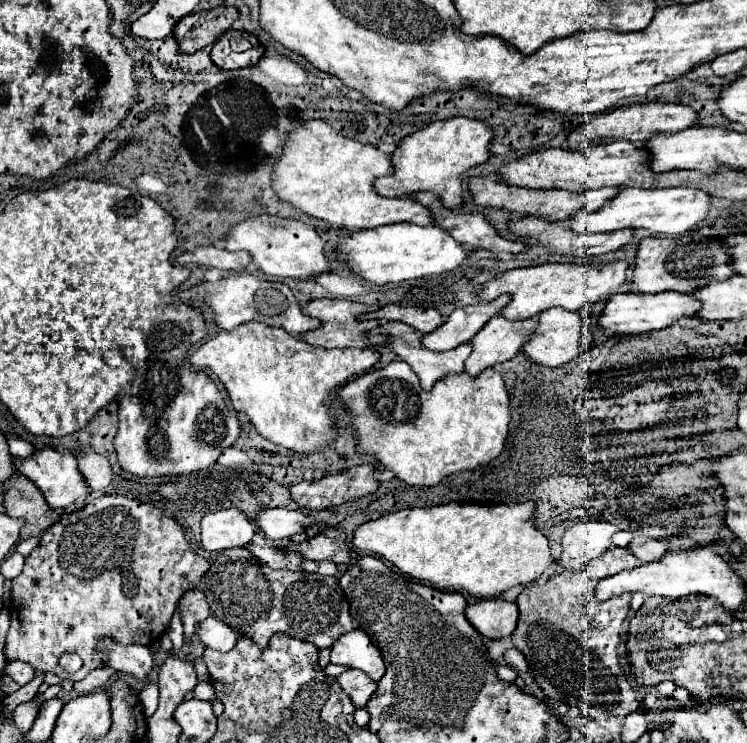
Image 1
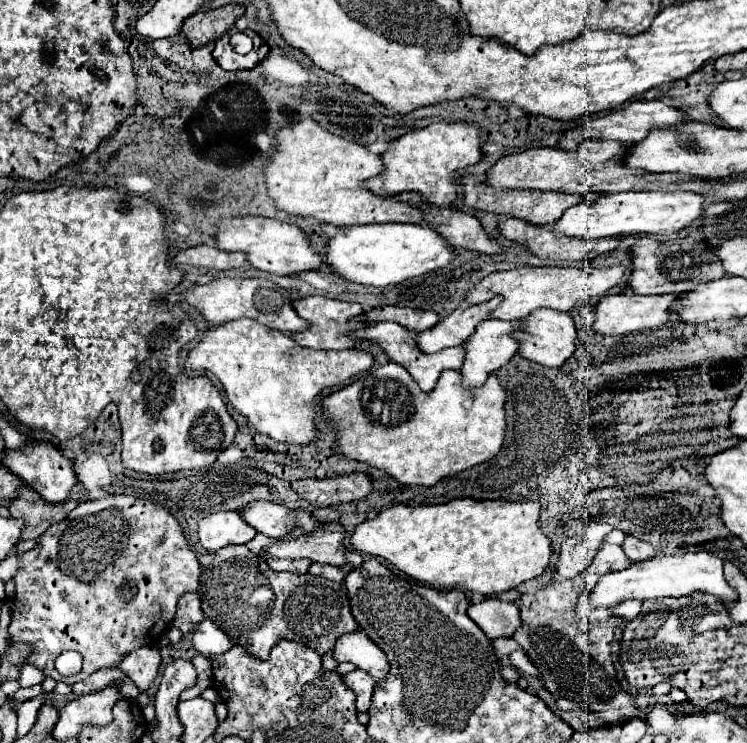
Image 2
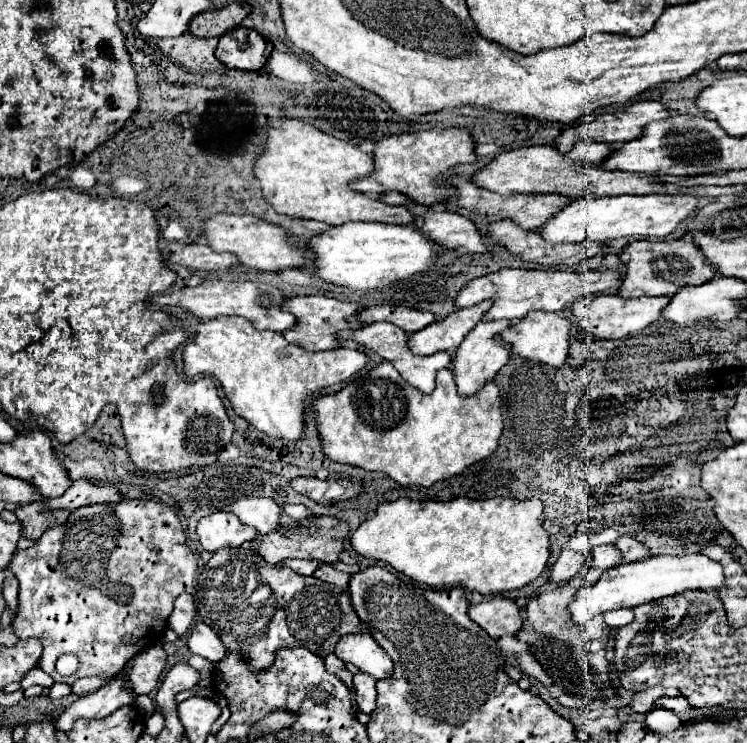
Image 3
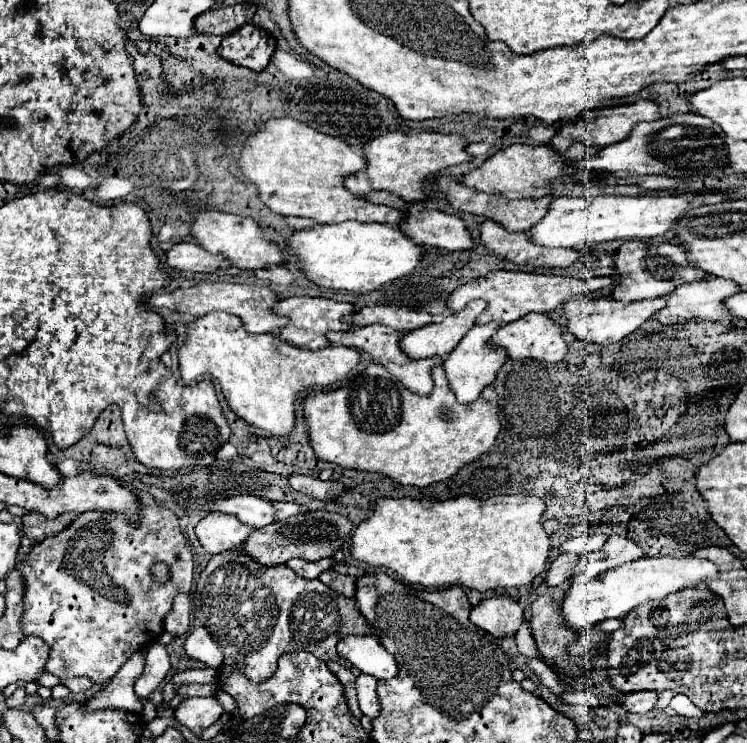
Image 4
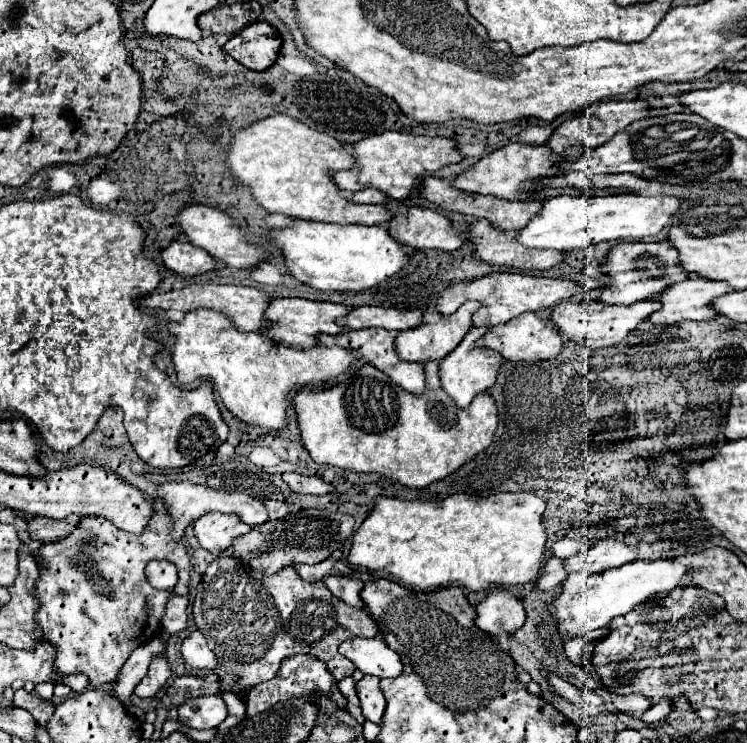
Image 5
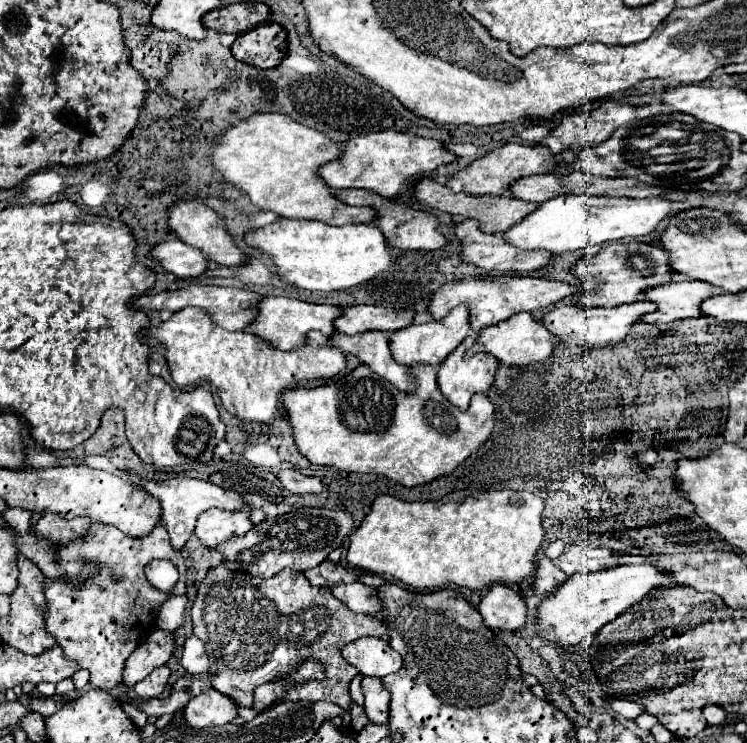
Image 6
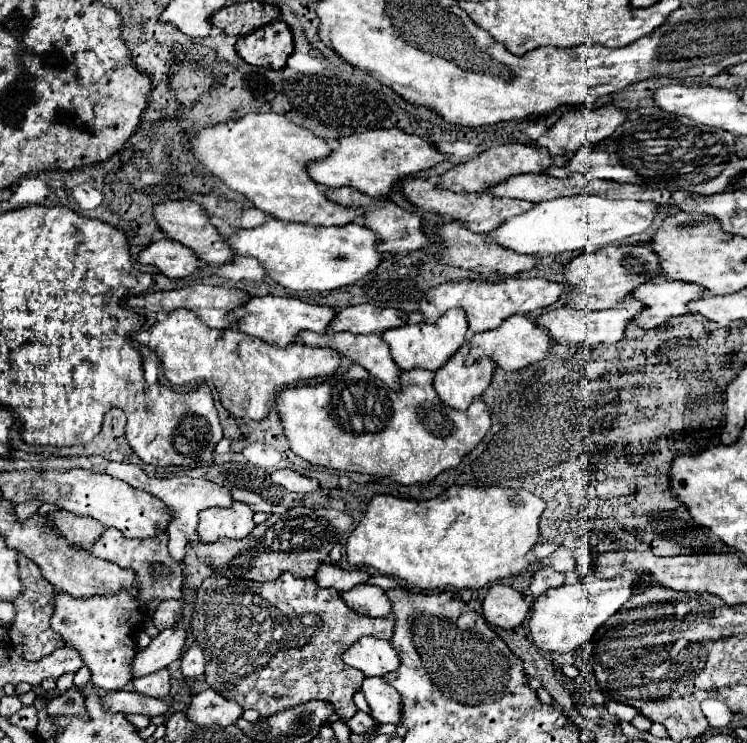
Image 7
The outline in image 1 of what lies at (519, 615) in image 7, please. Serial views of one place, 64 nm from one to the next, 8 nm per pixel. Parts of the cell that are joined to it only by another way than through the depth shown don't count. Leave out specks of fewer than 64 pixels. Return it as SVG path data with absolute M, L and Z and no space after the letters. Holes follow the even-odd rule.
M488 598L466 608L466 618L488 640L510 636L518 624L518 606L502 598Z

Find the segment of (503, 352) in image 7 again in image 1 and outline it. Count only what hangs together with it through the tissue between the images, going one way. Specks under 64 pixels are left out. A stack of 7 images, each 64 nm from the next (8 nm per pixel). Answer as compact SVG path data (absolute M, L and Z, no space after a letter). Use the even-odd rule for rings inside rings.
M550 308L536 316L538 328L532 332L522 352L536 364L562 366L580 354L582 324L578 312Z

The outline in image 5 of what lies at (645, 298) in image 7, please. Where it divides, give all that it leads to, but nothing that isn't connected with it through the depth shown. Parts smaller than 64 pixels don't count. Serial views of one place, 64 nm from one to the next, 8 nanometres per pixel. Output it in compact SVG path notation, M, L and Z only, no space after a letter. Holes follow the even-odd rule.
M686 278L684 282L670 284L660 292L662 308L648 316L652 324L668 326L682 320L710 320L716 316L710 300L730 292L728 284L704 278Z

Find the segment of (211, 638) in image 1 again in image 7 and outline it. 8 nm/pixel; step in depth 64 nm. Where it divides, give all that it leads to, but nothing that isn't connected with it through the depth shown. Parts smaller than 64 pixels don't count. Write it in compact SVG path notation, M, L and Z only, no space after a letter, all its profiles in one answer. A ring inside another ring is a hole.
M192 644L186 650L186 654L182 656L182 674L184 674L184 678L198 678L198 676L202 676L204 664L206 662L204 662L202 650L196 644Z

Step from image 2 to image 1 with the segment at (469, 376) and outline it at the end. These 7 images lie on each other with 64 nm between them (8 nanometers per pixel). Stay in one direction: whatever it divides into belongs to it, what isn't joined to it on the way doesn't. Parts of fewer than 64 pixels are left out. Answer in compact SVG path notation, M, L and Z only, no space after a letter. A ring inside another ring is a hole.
M494 316L480 332L472 338L472 354L464 364L464 372L476 378L486 368L502 364L516 356L528 336L536 330L536 320L506 320L504 316Z

